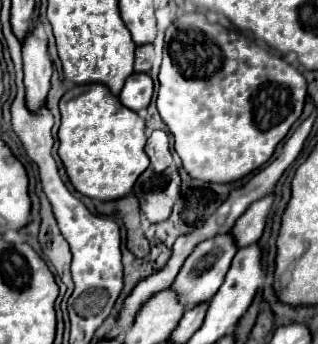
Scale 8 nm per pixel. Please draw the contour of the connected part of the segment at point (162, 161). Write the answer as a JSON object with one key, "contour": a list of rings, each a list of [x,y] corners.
{"contour":[[[153,131],[147,139],[145,153],[151,159],[151,167],[161,173],[171,165],[171,151],[169,151],[169,137],[165,131]]]}

